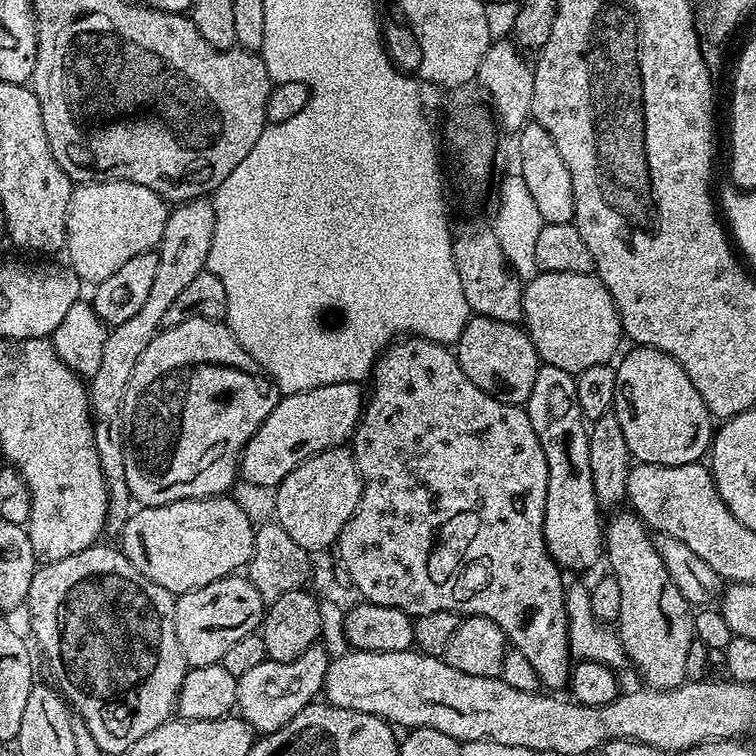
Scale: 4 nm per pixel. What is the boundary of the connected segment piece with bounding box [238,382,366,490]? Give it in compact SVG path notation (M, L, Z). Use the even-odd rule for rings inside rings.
M334 382L317 384L314 390L289 392L270 410L266 422L246 442L240 454L238 469L242 480L256 488L275 489L302 462L311 456L331 448L343 448L351 441L360 425L360 415L364 412L366 392L360 384Z

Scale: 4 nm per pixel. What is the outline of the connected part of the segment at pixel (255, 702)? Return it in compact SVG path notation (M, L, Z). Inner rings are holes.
M315 644L286 663L265 659L244 675L237 677L236 710L258 734L277 732L290 722L323 691L326 670L330 657L323 645Z

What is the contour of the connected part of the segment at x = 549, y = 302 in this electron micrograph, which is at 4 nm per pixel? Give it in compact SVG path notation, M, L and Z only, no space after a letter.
M537 271L534 279L524 285L524 319L523 327L534 342L536 352L541 361L550 366L558 366L558 370L566 370L570 374L578 374L582 370L590 370L590 366L607 364L617 355L616 347L622 341L620 312L606 286L595 274L574 274L573 272L541 272Z

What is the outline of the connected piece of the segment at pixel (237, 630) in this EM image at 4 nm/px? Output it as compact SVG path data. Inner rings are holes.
M244 574L223 576L198 590L176 596L174 626L188 668L201 668L223 661L226 650L241 638L253 635L261 627L266 601Z

